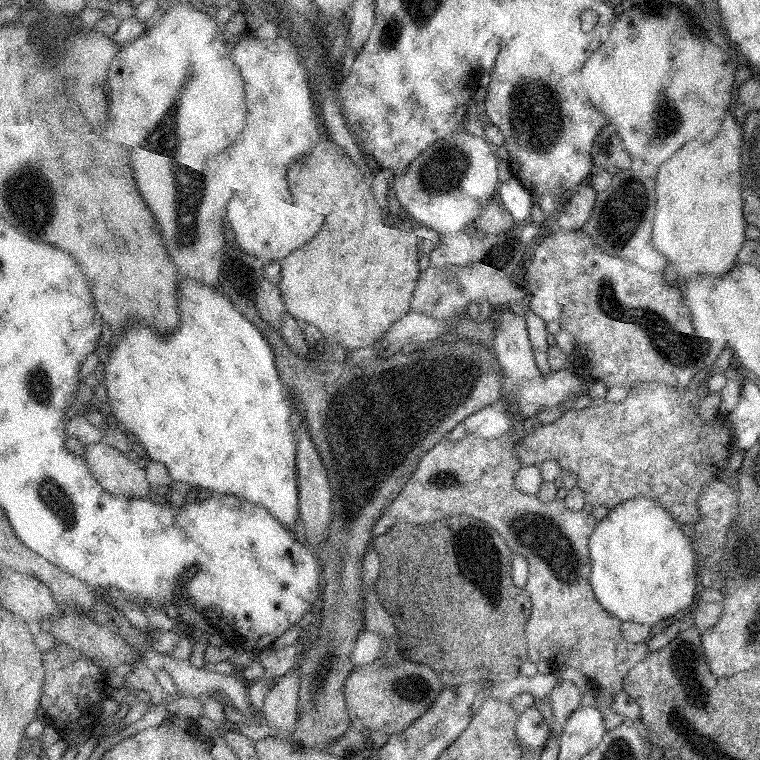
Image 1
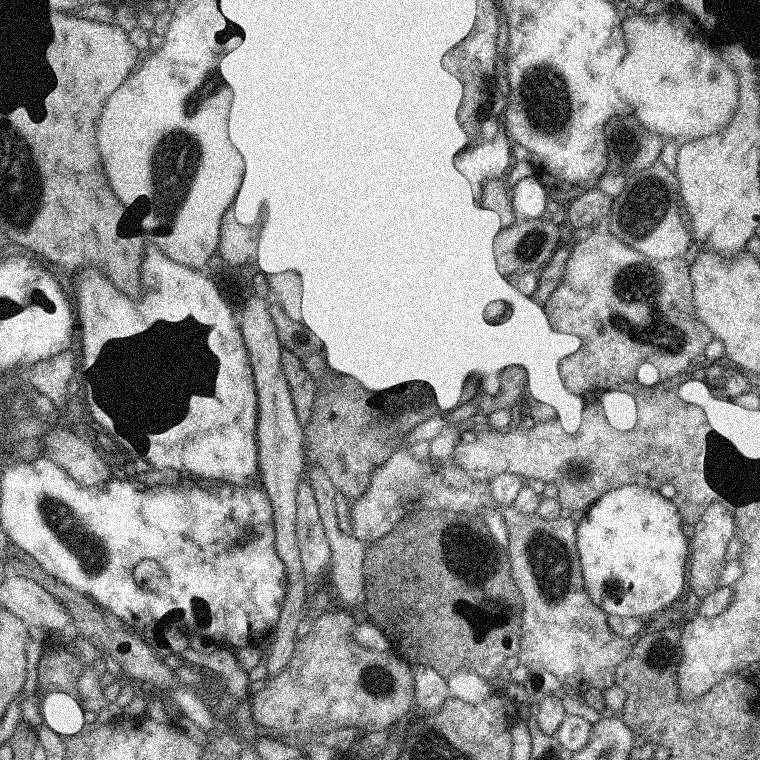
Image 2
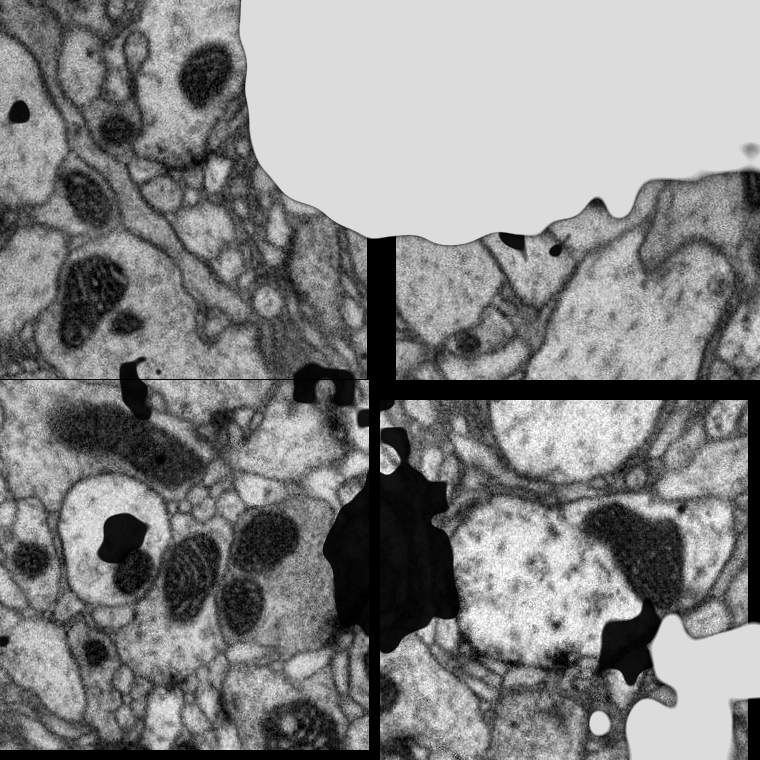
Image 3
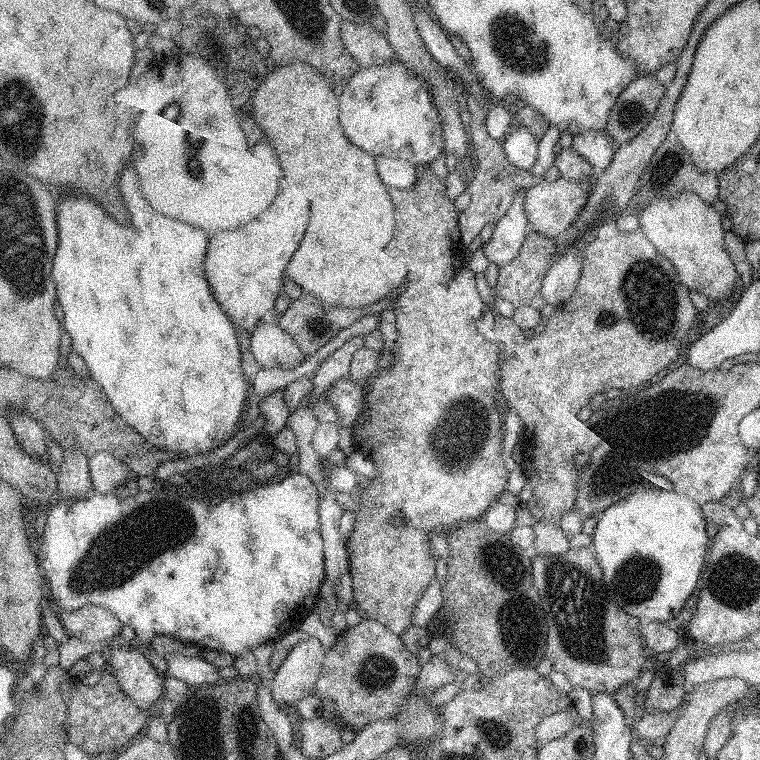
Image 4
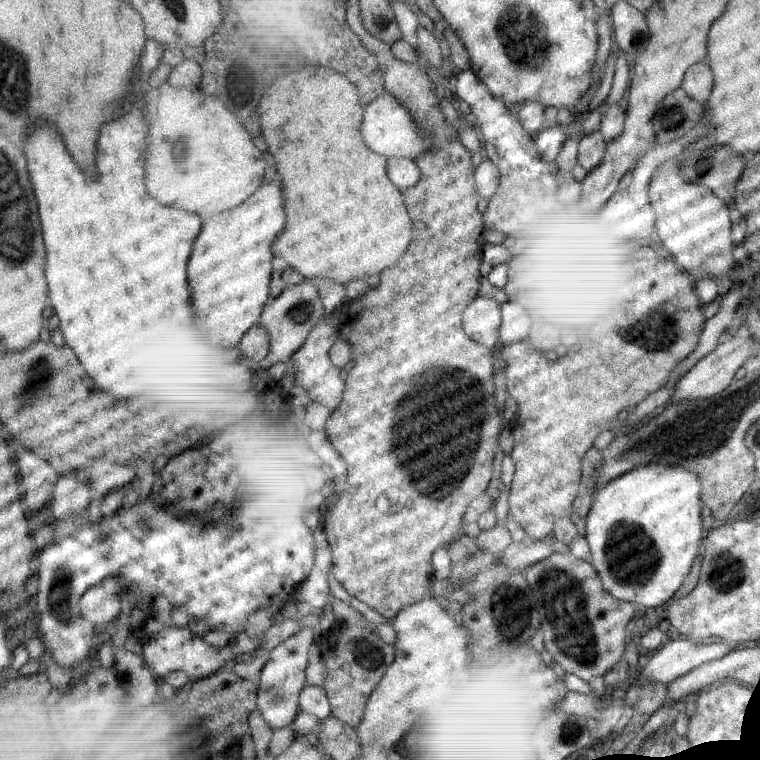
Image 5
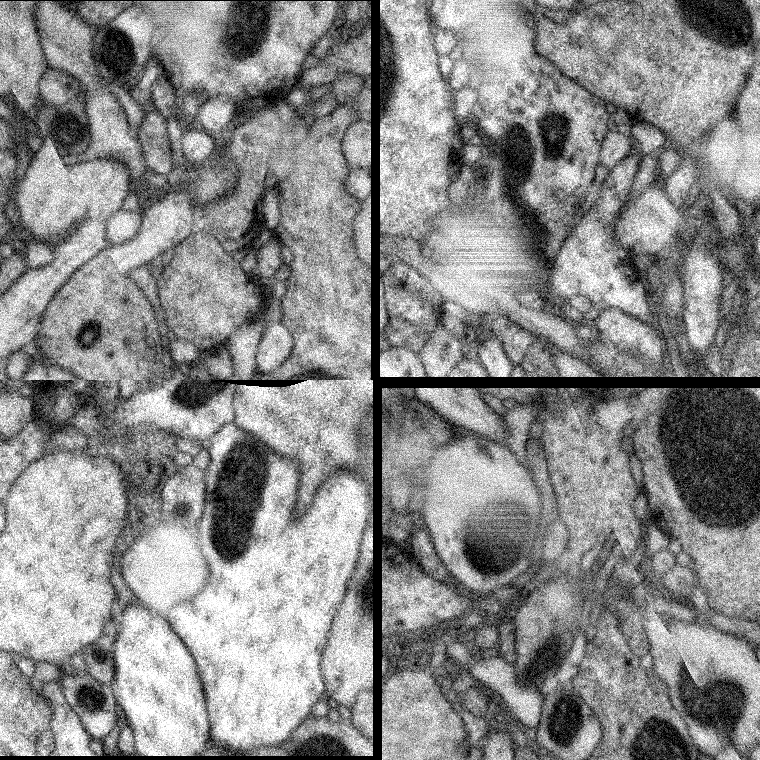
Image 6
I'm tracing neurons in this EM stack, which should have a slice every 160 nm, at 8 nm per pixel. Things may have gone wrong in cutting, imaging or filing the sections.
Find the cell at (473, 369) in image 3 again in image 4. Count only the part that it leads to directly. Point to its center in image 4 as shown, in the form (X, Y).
(272, 347)

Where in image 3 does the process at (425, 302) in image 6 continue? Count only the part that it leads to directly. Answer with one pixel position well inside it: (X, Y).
(398, 696)

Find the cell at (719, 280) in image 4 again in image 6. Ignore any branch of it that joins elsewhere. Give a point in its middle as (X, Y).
(52, 195)

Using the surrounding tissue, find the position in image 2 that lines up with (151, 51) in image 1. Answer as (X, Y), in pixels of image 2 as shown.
(167, 56)

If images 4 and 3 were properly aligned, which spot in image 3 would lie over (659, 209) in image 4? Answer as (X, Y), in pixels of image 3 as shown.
(74, 217)

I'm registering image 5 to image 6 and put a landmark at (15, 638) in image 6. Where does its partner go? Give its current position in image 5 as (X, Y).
(364, 248)

